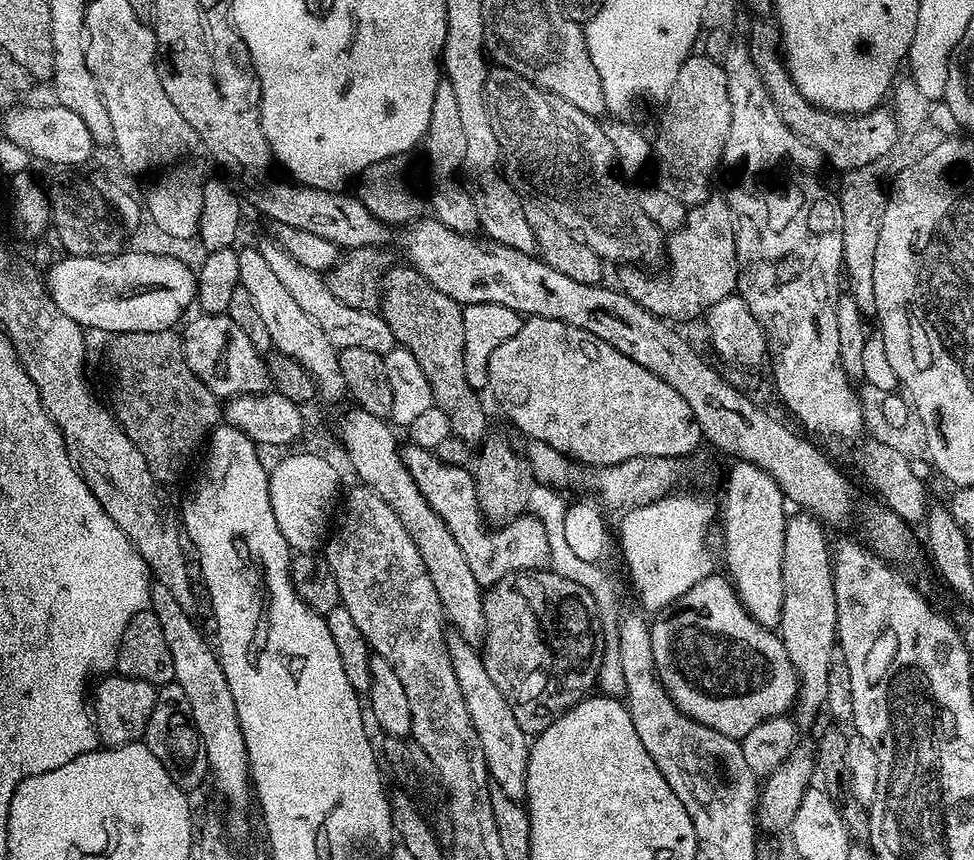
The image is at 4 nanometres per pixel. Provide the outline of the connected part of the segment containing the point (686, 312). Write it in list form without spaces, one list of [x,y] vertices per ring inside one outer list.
[[[716,194],[709,195],[707,200],[703,200],[700,204],[693,204],[687,209],[684,217],[684,227],[680,228],[677,232],[671,233],[669,242],[666,244],[666,252],[668,248],[668,256],[672,261],[668,264],[668,277],[666,276],[647,276],[644,272],[639,272],[636,266],[628,266],[624,273],[620,276],[619,287],[622,291],[631,298],[634,302],[638,302],[638,306],[642,306],[647,312],[653,312],[654,315],[659,316],[669,322],[676,322],[676,319],[692,320],[700,311],[711,310],[712,307],[718,302],[727,300],[729,296],[733,295],[737,291],[736,283],[738,282],[738,274],[740,273],[740,267],[738,266],[738,250],[736,249],[736,220],[732,217],[732,208],[729,207],[727,199],[723,195],[716,196]]]

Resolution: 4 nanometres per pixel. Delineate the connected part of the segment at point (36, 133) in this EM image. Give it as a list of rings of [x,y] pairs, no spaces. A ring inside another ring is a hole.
[[[49,102],[45,108],[13,106],[3,113],[3,139],[14,142],[28,151],[29,157],[45,160],[48,164],[84,164],[92,156],[94,141],[86,122],[74,110]]]

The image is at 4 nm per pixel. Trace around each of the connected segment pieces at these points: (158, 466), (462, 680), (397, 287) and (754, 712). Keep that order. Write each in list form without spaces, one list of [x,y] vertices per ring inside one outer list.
[[[167,328],[149,332],[117,332],[109,340],[112,341],[108,344],[108,364],[112,367],[112,380],[116,383],[116,421],[122,425],[130,442],[142,450],[150,466],[150,474],[154,474],[161,485],[167,486],[187,470],[196,451],[205,447],[212,431],[221,423],[221,401],[197,378],[194,370],[190,370],[179,331]]]
[[[455,634],[449,635],[447,642],[454,674],[458,677],[458,687],[462,689],[466,710],[470,710],[470,722],[474,722],[474,730],[484,751],[488,775],[494,781],[495,787],[497,789],[500,787],[510,799],[523,801],[530,747],[525,725],[518,718],[514,718],[514,710],[510,702],[502,698],[502,690],[498,690],[498,686],[490,682],[490,674],[486,674],[483,655],[473,645],[467,644],[462,637]]]
[[[401,264],[385,273],[380,291],[380,313],[390,326],[397,343],[417,359],[430,382],[433,405],[445,412],[451,424],[451,435],[473,448],[479,447],[488,435],[488,418],[465,372],[465,324],[463,307],[442,294],[419,271]]]
[[[709,574],[704,579],[690,586],[686,594],[679,596],[675,604],[663,609],[651,621],[650,631],[652,633],[652,653],[654,654],[654,666],[656,676],[662,682],[662,686],[670,694],[670,698],[690,718],[694,718],[702,726],[710,726],[710,730],[718,730],[718,734],[726,734],[730,738],[741,741],[758,722],[769,720],[771,716],[783,716],[795,705],[798,699],[798,681],[796,679],[796,667],[790,662],[790,654],[786,654],[786,646],[781,642],[779,635],[771,628],[763,628],[744,608],[744,601],[736,594],[735,587],[727,575],[716,576]]]

